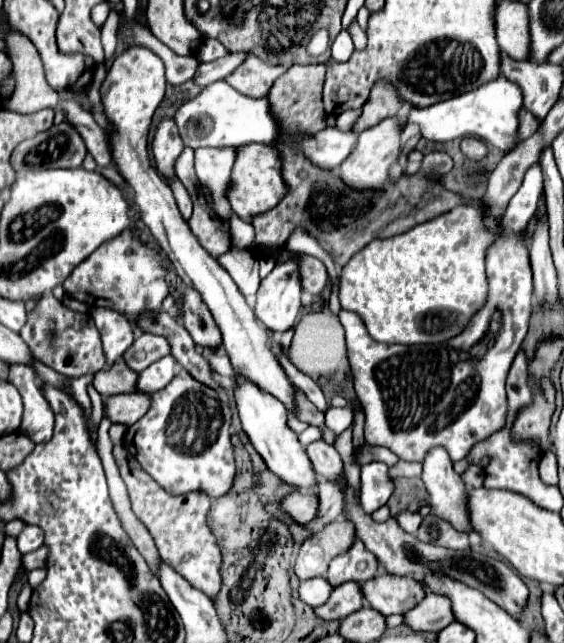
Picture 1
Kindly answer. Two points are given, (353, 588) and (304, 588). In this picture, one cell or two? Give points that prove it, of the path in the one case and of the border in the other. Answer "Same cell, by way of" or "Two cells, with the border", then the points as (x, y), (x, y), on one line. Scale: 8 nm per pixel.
Two cells, with the border (315, 610), (319, 605), (327, 601), (334, 588)

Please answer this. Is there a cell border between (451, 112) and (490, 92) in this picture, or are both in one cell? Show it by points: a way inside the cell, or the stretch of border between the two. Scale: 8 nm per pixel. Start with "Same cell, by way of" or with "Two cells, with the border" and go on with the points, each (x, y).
Same cell, by way of (471, 109)

